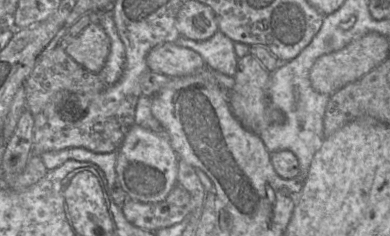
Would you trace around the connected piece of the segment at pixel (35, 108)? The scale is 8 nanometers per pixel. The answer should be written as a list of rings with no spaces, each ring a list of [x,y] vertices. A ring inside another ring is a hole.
[[[58,44],[41,55],[32,72],[27,77],[24,87],[26,92],[26,109],[35,116],[39,114],[49,101],[60,91],[99,93],[103,91],[107,85],[97,74],[89,72],[74,61],[66,53],[63,45]]]

